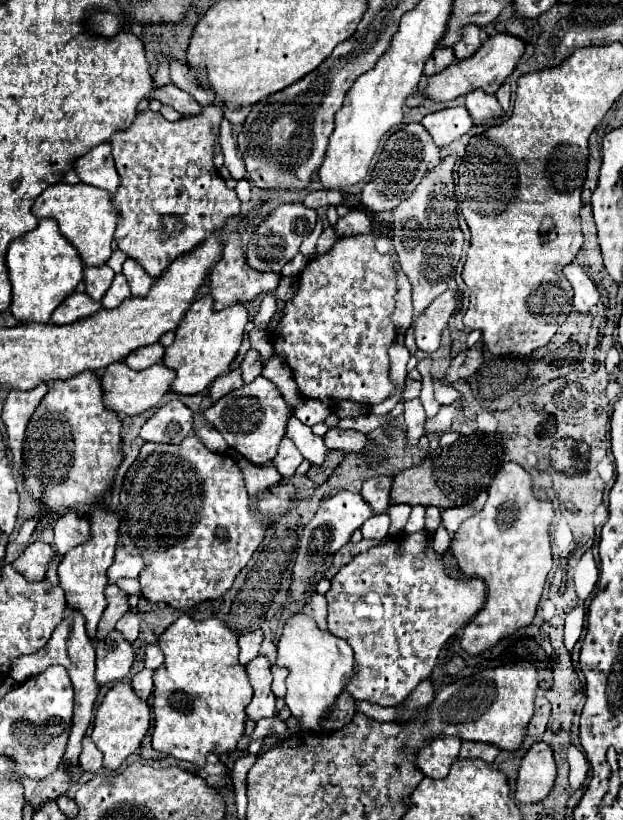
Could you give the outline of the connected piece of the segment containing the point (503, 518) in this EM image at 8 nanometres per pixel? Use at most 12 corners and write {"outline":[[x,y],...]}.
{"outline":[[515,462],[452,553],[486,583],[470,655],[530,625],[552,569],[550,499]]}

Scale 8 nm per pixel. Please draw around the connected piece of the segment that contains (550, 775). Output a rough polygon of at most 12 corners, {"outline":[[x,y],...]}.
{"outline":[[534,743],[522,757],[516,801],[542,801],[556,777],[552,749]]}

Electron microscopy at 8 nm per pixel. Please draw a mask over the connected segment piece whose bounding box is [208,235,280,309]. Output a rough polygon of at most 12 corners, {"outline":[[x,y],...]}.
{"outline":[[240,237],[224,247],[210,293],[216,309],[248,303],[278,287],[280,275],[246,265]]}

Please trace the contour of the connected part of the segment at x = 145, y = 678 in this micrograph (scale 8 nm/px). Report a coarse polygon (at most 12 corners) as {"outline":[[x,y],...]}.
{"outline":[[152,669],[132,677],[132,687],[140,699],[152,693]]}

